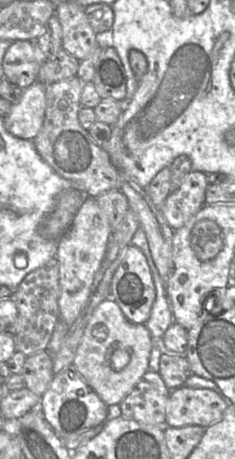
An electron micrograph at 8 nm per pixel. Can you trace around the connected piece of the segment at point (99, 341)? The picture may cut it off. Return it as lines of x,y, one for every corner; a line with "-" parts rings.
112,298
93,311
78,345
73,365
107,405
119,405
149,371
153,338
145,324
130,322

